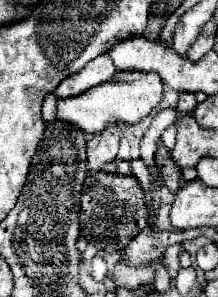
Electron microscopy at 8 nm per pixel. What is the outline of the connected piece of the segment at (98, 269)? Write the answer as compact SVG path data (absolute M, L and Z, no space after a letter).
M95 256L92 260L92 274L96 281L102 280L107 275L106 262L100 256Z

